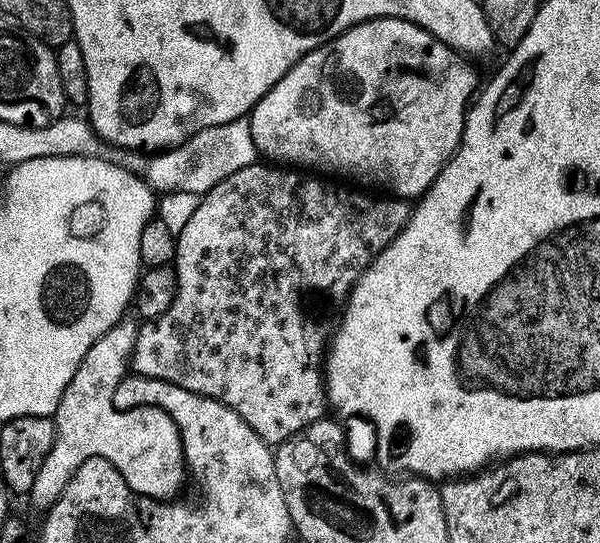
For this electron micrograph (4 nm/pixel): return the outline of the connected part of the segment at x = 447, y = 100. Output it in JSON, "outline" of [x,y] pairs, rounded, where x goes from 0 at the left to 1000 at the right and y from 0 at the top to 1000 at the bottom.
{"outline":[[[637,29],[627,37],[602,41],[595,48],[575,53],[547,81],[537,81],[533,88],[510,96],[480,129],[475,144],[468,144],[468,151],[452,160],[448,173],[442,173],[428,186],[415,208],[425,278],[447,297],[470,298],[492,313],[517,313],[520,319],[543,320],[552,328],[570,328],[573,333],[590,335],[593,341],[610,343],[618,350],[637,350],[668,368],[690,370],[717,350],[718,337],[732,326],[735,313],[750,298],[755,284],[765,274],[765,263],[772,260],[772,215],[777,214],[780,197],[795,169],[792,125],[785,118],[790,116],[780,105],[742,85],[727,66],[680,37]]]}

